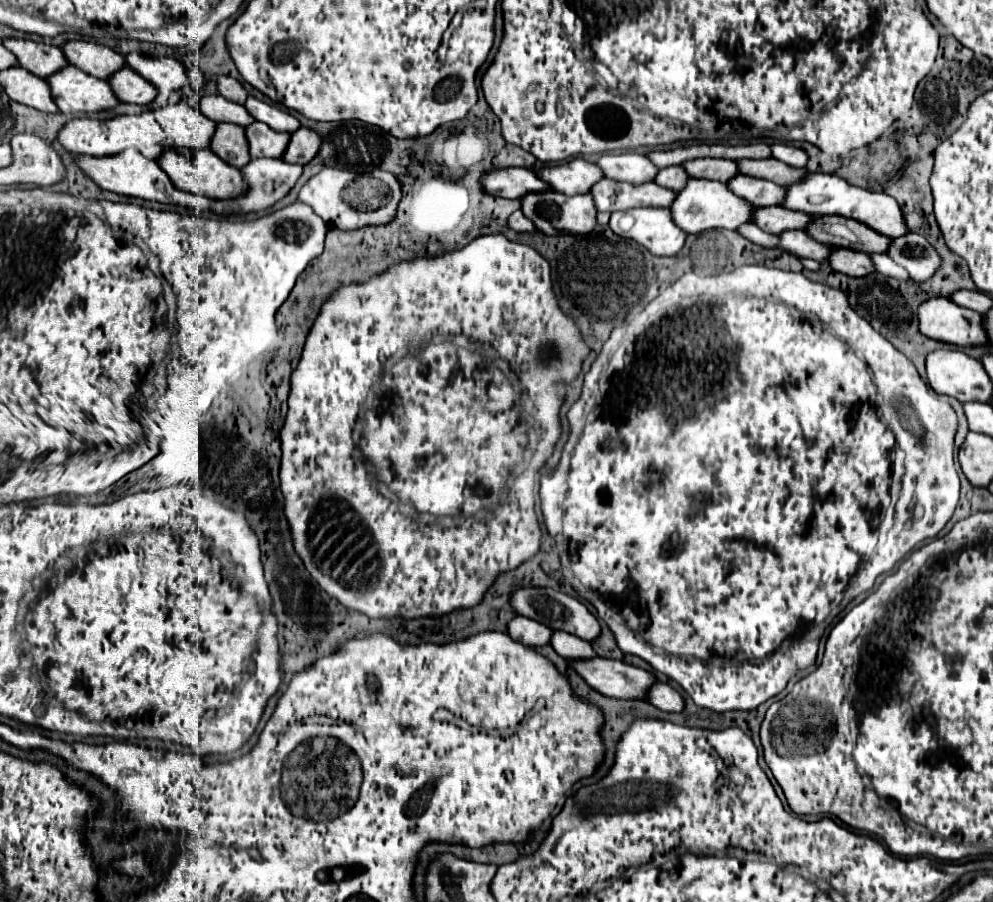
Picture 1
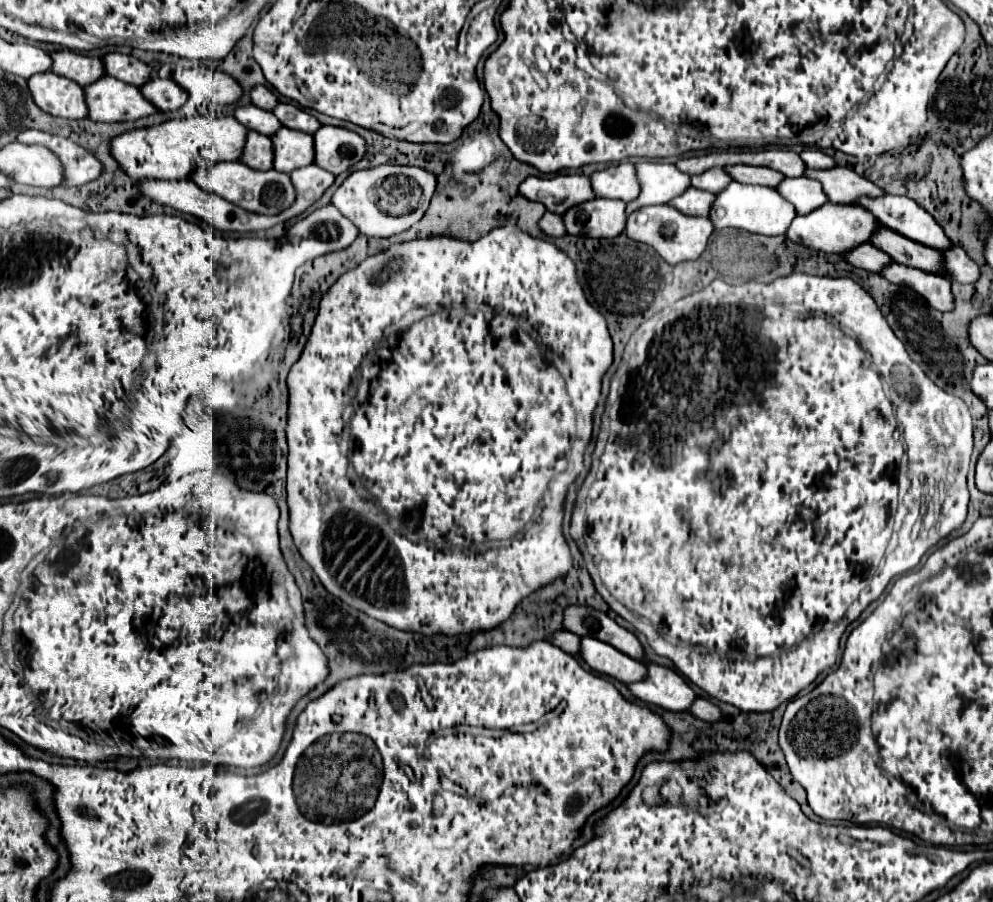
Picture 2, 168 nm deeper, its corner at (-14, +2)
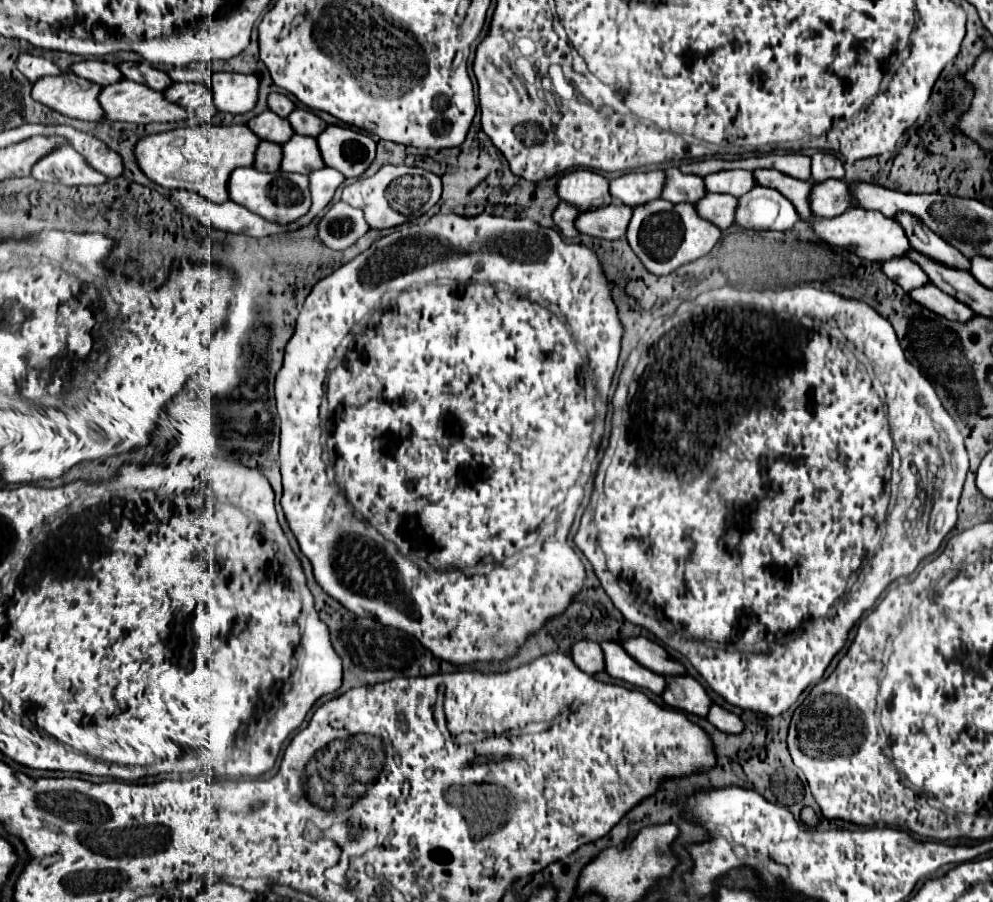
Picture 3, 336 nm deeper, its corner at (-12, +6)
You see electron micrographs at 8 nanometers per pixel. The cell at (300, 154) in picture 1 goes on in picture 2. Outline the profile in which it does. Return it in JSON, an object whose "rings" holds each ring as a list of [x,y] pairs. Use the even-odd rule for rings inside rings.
{"rings":[[[321,126],[315,134],[315,164],[333,174],[341,174],[365,154],[365,140],[345,128]]]}

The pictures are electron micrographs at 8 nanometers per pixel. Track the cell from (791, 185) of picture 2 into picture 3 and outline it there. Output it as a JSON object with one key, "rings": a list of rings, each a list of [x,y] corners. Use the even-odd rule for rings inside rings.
{"rings":[[[827,180],[813,184],[811,192],[811,210],[819,218],[841,216],[851,204],[851,192],[845,180]]]}

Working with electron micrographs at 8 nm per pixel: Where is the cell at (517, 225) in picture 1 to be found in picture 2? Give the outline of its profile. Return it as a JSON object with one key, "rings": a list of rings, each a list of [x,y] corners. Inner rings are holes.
{"rings":[[[545,212],[543,218],[539,220],[539,228],[551,236],[551,238],[557,238],[557,236],[565,236],[565,226],[563,226],[563,220],[557,216],[557,214],[551,214],[551,212]]]}

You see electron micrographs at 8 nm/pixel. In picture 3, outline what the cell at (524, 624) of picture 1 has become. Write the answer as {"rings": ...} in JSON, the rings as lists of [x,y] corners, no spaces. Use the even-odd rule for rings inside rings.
{"rings":[[[577,642],[573,646],[573,662],[587,674],[599,674],[605,670],[605,660],[601,654],[601,646],[597,642]]]}

